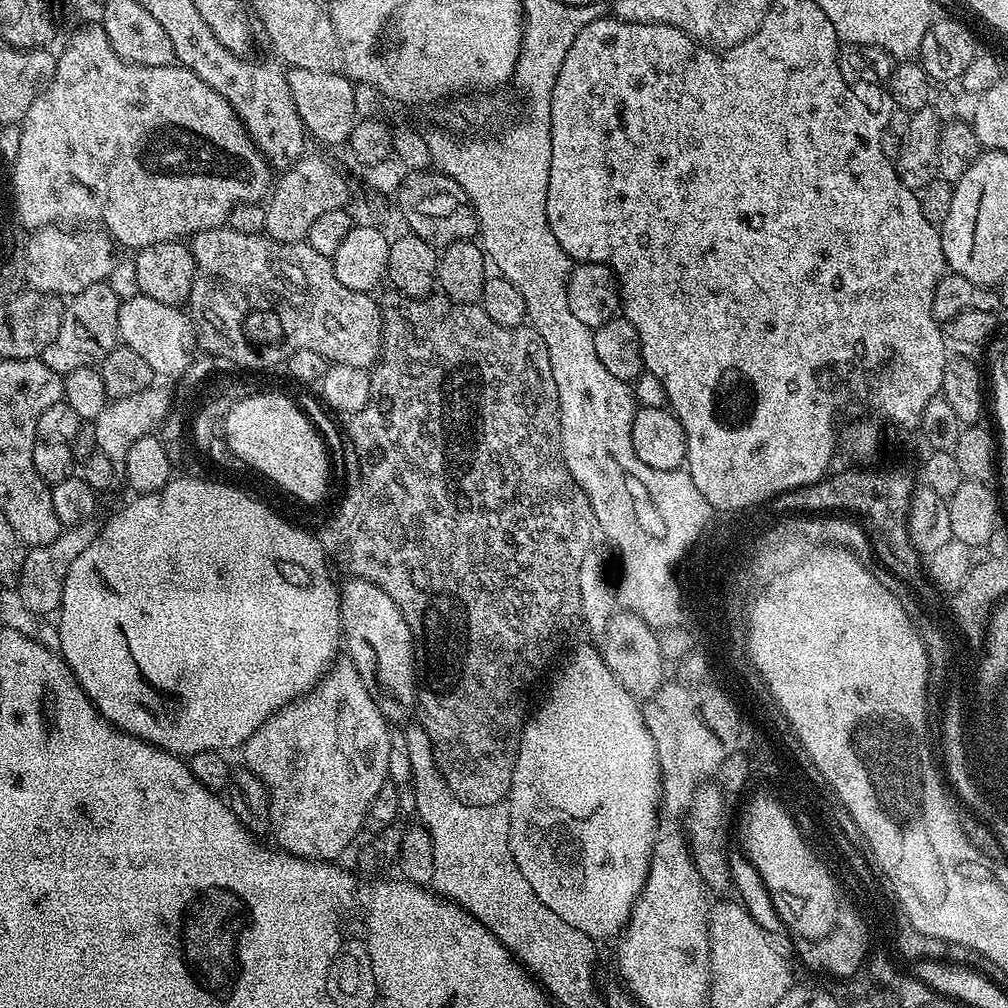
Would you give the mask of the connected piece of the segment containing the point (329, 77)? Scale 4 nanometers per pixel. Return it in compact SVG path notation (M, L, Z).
M287 69L290 94L294 94L294 106L302 118L307 135L324 144L347 145L350 134L356 129L357 85L340 72L315 72L314 70Z

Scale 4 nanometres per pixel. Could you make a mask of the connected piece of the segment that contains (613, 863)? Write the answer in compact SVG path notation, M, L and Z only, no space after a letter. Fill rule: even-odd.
M589 646L579 651L575 659L568 664L568 672L564 672L564 680L556 684L556 692L552 692L552 700L548 700L548 708L536 716L536 724L528 728L528 736L524 736L523 755L516 772L515 787L512 798L512 833L510 833L510 850L514 854L514 862L518 862L518 870L522 870L522 878L530 882L530 890L542 898L562 922L570 922L574 930L582 930L591 940L603 942L613 936L619 937L628 925L632 916L632 907L640 896L642 886L648 877L648 864L652 860L652 845L658 839L656 832L656 808L661 807L660 767L654 750L654 738L650 738L650 730L644 721L644 714L637 697L628 691L614 678L614 674L606 666L601 649Z

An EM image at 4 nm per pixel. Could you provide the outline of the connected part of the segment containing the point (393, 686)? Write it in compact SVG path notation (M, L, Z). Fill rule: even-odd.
M356 577L345 581L344 585L339 585L338 591L342 638L346 652L350 654L349 661L355 666L384 719L392 724L407 723L413 717L418 699L418 678L414 676L415 640L410 628L397 603L380 587Z

